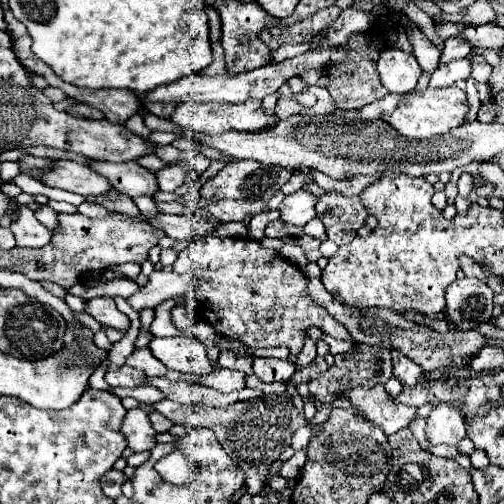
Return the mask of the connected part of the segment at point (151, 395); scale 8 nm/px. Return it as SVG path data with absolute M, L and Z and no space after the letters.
M140 386L140 388L130 388L130 390L126 390L126 388L114 388L110 392L116 394L116 396L120 396L120 398L132 396L132 398L142 400L146 404L156 404L156 402L160 402L162 398L165 398L164 392L160 392L158 388L152 388L152 386Z

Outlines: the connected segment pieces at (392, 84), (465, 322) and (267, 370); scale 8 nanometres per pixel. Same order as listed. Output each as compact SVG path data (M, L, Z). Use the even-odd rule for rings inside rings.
M386 48L378 60L378 74L388 92L406 94L416 88L418 78L422 76L422 68L418 66L414 54Z
M478 278L454 280L446 288L444 298L446 298L446 316L454 326L462 330L472 328L474 322L488 322L492 318L494 292Z
M276 358L254 360L254 374L262 382L286 382L294 372L296 366L290 360L276 360Z

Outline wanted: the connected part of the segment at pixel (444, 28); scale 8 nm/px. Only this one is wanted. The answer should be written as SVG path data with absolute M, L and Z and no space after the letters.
M444 22L442 24L435 25L435 30L438 36L444 41L451 36L458 35L461 31L468 28L469 25L466 24L455 24L451 22Z

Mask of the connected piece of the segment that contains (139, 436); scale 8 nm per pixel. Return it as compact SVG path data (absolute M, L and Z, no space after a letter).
M134 408L128 410L122 422L120 432L126 438L126 444L134 450L134 452L144 452L144 450L152 450L156 446L154 442L154 428L148 420L148 414L142 408Z

